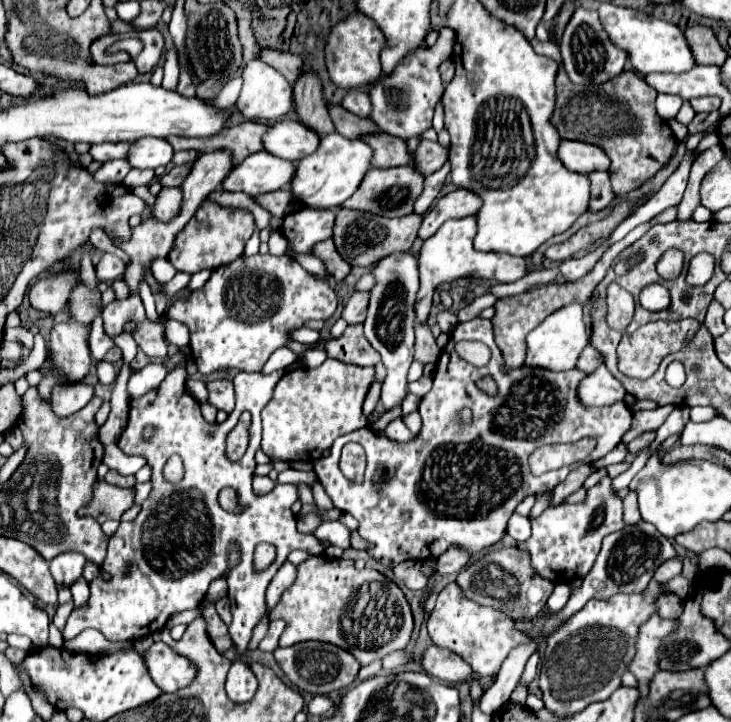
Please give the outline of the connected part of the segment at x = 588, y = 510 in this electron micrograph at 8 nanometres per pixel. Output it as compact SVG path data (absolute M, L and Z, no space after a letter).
M604 477L598 485L588 489L586 501L578 505L560 503L548 507L540 517L532 521L532 535L526 541L520 541L516 547L528 551L530 563L536 573L548 581L570 583L576 577L584 577L600 551L602 539L624 527L624 505L622 497L612 489L612 479Z

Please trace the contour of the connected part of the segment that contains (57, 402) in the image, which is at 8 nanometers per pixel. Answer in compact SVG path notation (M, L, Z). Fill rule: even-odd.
M76 383L76 387L56 387L56 391L52 393L52 409L58 417L68 417L86 407L92 397L94 387L86 383Z

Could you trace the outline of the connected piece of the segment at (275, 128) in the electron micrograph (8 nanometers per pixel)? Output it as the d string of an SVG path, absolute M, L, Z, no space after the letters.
M282 119L274 123L264 135L264 149L288 161L298 161L304 155L312 155L318 145L320 137L316 135L316 131L292 119Z

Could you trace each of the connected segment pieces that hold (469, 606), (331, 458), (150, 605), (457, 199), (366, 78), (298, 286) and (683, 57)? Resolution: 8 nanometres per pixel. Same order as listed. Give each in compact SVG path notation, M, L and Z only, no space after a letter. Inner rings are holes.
M448 583L436 601L436 607L428 619L428 633L434 645L444 647L456 655L460 655L466 663L472 665L476 677L494 679L500 671L500 663L508 657L508 651L516 647L516 643L530 643L532 637L516 627L516 623L496 611L492 607L482 607L464 599L464 591L460 591L458 583Z
M476 317L452 329L448 347L444 349L448 361L436 367L434 385L420 401L422 431L414 441L404 445L394 443L362 427L338 437L330 455L314 461L314 473L334 507L360 521L358 533L376 545L372 557L388 567L408 559L436 559L450 543L468 549L472 555L494 545L504 537L506 523L524 497L554 489L572 469L568 465L534 477L528 469L528 457L536 447L596 437L596 449L584 459L584 463L594 463L610 453L630 429L632 409L624 401L612 407L584 407L576 399L576 387L586 375L580 369L548 371L522 365L506 371L490 327L492 321ZM456 341L480 341L490 347L490 361L496 361L492 375L498 385L496 395L488 395L476 385L476 379L490 375L490 361L486 367L470 365L452 349ZM462 407L472 409L474 421L470 427L458 427L454 423L454 415ZM348 441L364 443L366 475L362 483L348 481L338 469L340 449ZM378 467L384 467L388 481L374 489L372 475ZM402 511L412 513L408 521L400 519Z
M178 365L158 387L128 401L128 421L118 439L118 447L124 453L148 459L148 465L152 465L154 471L154 487L144 501L140 515L132 523L122 521L118 531L110 537L108 555L102 565L102 571L110 573L110 579L102 581L102 577L96 577L90 583L90 599L86 607L70 613L62 631L64 639L76 637L84 629L98 629L108 641L136 641L162 629L174 613L196 609L208 585L214 579L226 577L230 603L242 603L242 627L248 627L248 635L242 633L242 643L250 643L254 627L264 619L268 609L266 589L278 569L286 563L288 553L294 549L306 549L312 555L324 553L324 547L316 537L302 535L296 529L296 519L290 507L298 497L288 497L284 493L256 495L252 489L256 469L254 453L260 447L262 435L260 409L270 401L274 385L282 375L284 371L262 373L262 377L256 377L256 385L234 387L240 411L252 413L250 445L244 457L236 463L224 457L224 441L242 413L230 413L224 423L206 423L200 415L200 403L186 391L186 387L180 387ZM146 425L156 429L150 441L142 441L140 437ZM172 455L180 455L184 463L184 479L178 483L166 481L162 473ZM224 487L234 487L238 491L240 503L248 505L244 513L232 515L220 509L216 495ZM230 541L240 543L242 563L236 569L226 571L226 549ZM262 541L272 543L278 549L278 555L264 573L254 575L252 553ZM122 567L128 567L128 577L122 575Z
M456 189L456 191L448 193L448 195L444 195L432 207L432 211L424 217L422 227L418 231L418 237L426 241L428 237L432 237L442 227L444 221L476 215L476 211L480 211L480 197L474 191Z
M354 13L348 15L342 23L338 23L330 37L328 37L328 45L326 45L326 53L334 55L334 59L328 65L328 73L330 79L344 89L364 89L370 87L370 83L376 83L376 79L382 77L382 63L380 63L380 51L386 47L386 39L384 33L380 31L380 27L376 27L376 23L368 17L364 17L362 13Z
M280 255L240 257L212 271L206 285L192 291L186 301L174 301L166 317L190 329L190 351L198 373L238 369L260 371L268 357L290 343L290 333L310 319L326 321L336 311L336 293L314 279L300 263Z
M602 3L598 13L612 43L616 43L620 49L624 49L630 55L630 61L638 73L642 75L648 75L652 71L684 73L696 65L696 59L692 59L692 49L688 47L688 41L684 39L684 33L678 25L650 17L644 11L618 7L612 3Z

